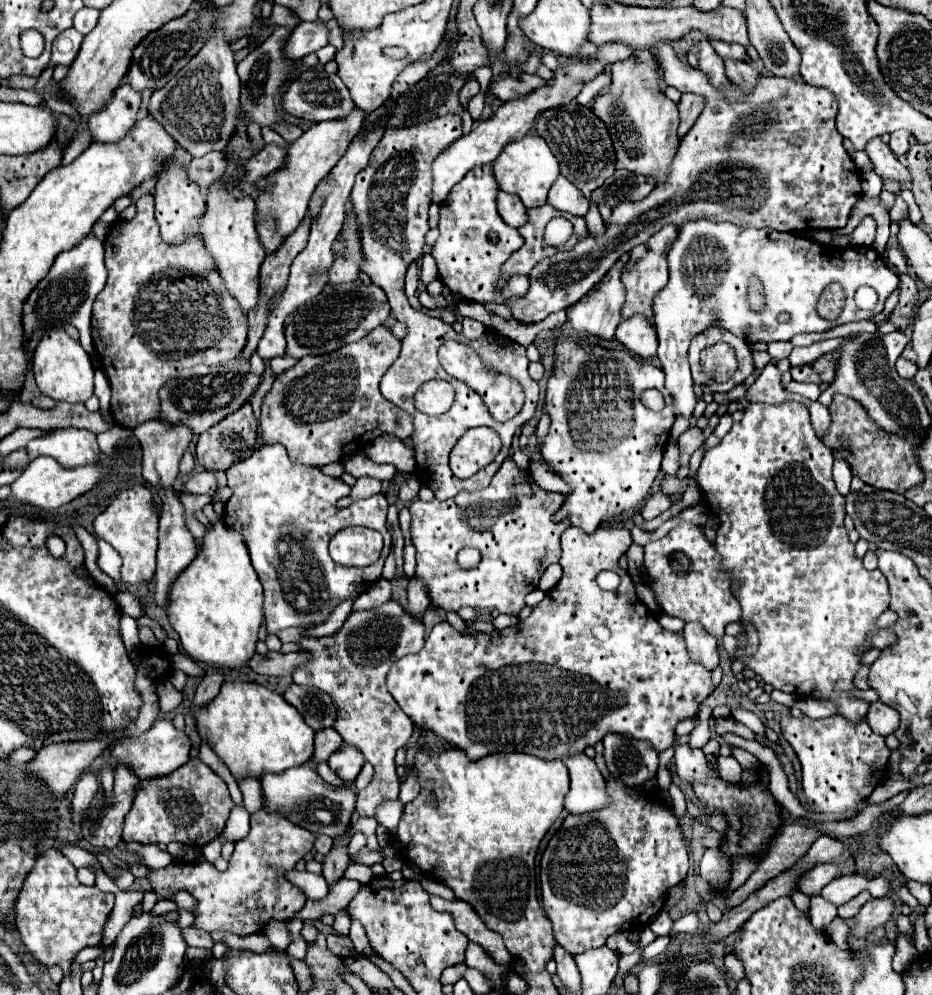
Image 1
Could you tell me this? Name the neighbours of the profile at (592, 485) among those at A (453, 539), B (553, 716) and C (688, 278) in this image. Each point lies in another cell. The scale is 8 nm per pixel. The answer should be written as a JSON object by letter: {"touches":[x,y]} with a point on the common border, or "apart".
{"A":{"touches":[562,503]},"B":{"touches":[584,530]},"C":{"touches":[665,390]}}

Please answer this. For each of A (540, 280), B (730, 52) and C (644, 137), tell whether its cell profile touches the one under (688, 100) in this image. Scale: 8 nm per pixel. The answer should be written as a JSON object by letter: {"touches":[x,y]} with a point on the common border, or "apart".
{"A":{"touches":[700,112]},"B":"apart","C":{"touches":[679,121]}}

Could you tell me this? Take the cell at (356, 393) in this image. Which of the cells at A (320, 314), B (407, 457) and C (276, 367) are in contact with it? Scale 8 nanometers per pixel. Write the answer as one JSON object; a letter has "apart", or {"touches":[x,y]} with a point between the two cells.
{"A":{"touches":[343,345]},"B":{"touches":[381,435]},"C":{"touches":[288,368]}}

